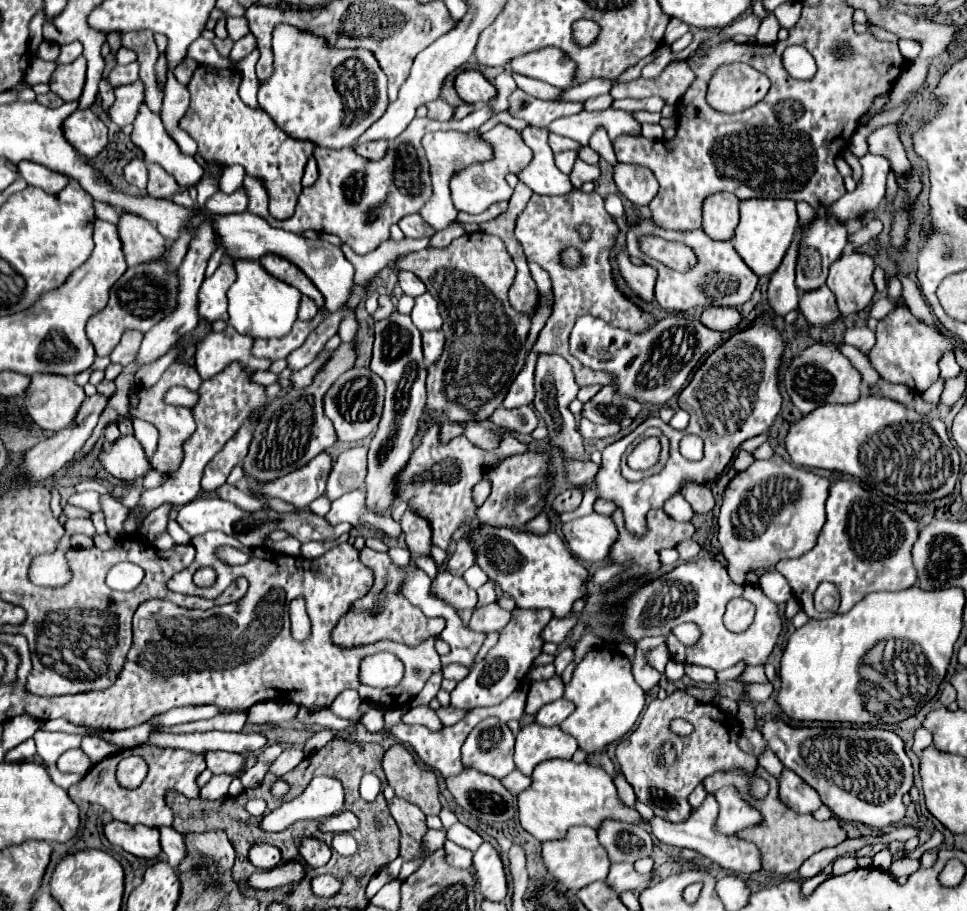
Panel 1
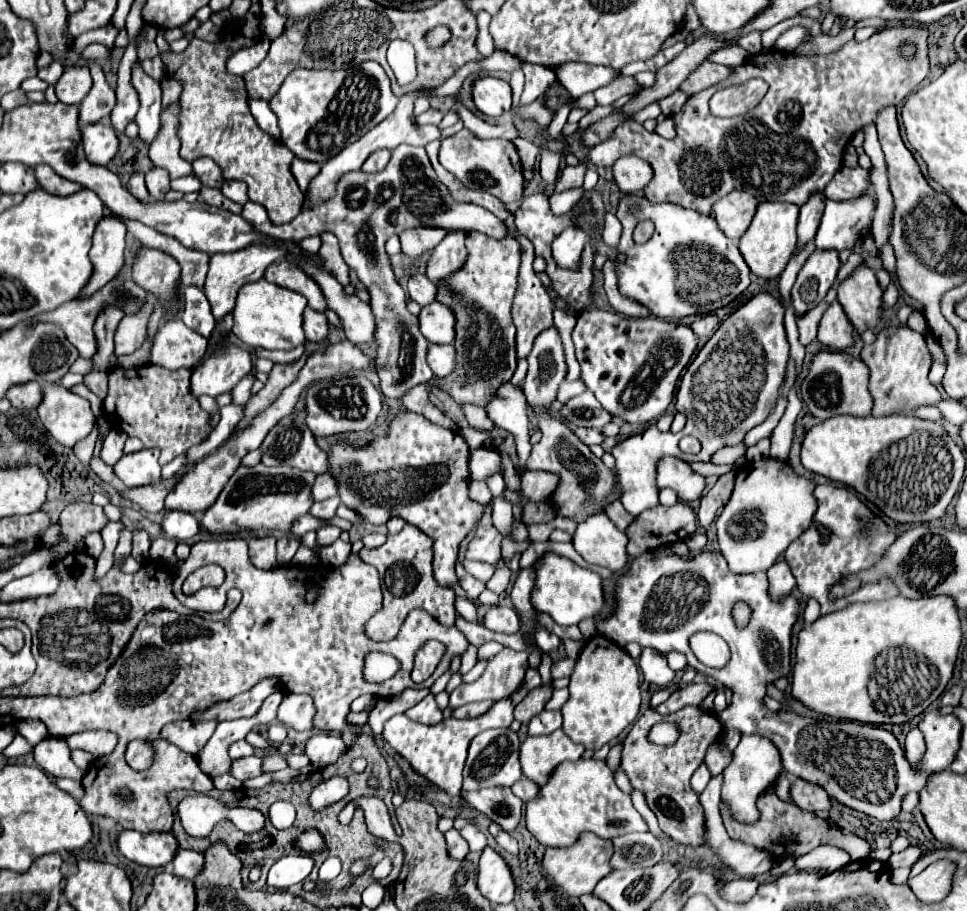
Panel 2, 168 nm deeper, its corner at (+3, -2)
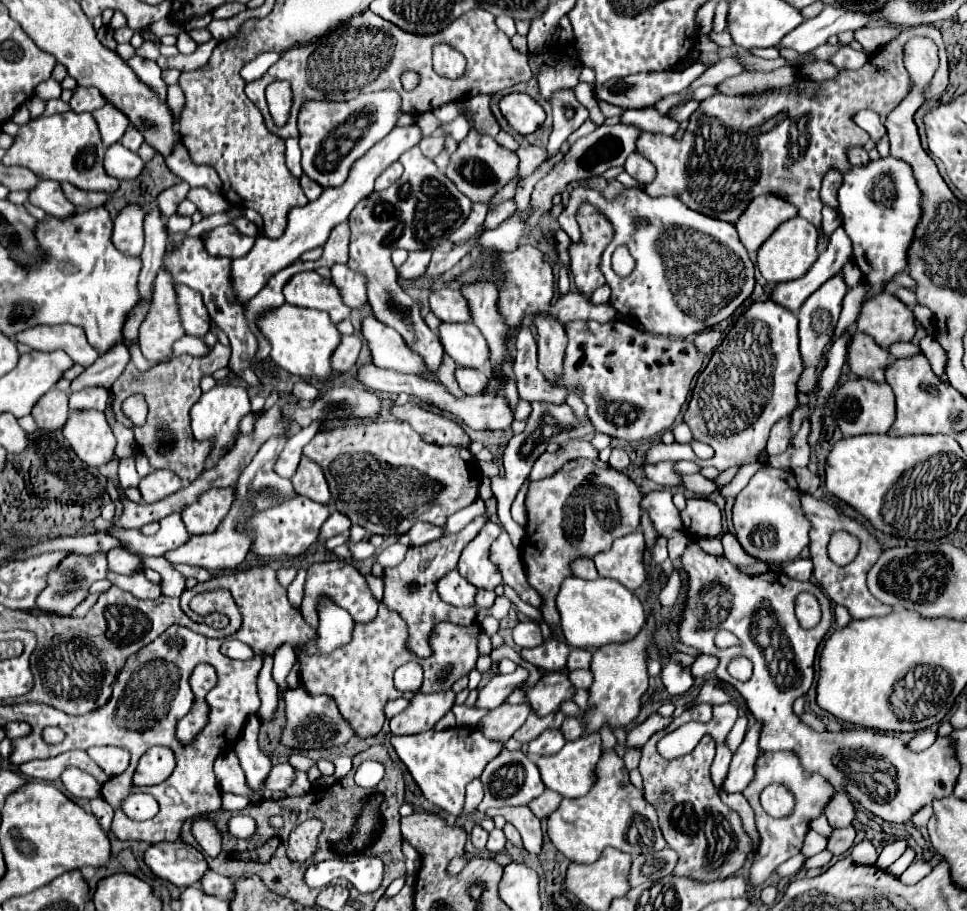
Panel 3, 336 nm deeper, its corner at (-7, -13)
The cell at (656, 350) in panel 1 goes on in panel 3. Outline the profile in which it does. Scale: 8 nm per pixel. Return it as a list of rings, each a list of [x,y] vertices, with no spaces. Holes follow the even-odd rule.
[[[619,319],[607,321],[607,323],[571,321],[565,325],[565,329],[567,329],[569,345],[567,345],[563,387],[569,389],[571,385],[579,385],[583,389],[583,401],[587,403],[587,417],[591,417],[591,423],[595,425],[595,429],[599,433],[607,433],[615,439],[625,439],[625,441],[641,441],[641,439],[649,439],[657,433],[663,433],[673,425],[675,417],[679,415],[679,411],[689,395],[693,377],[697,375],[697,371],[703,365],[703,359],[701,359],[697,347],[693,345],[693,341],[659,337],[659,335],[653,335],[647,331],[639,331],[637,327],[633,327],[625,321],[619,321]],[[609,403],[635,405],[635,409],[639,411],[635,423],[625,425],[625,427],[617,427],[615,423],[611,423],[605,413],[605,407]]]

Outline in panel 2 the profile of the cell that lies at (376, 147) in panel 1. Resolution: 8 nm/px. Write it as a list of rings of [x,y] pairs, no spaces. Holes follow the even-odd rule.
[[[377,150],[377,152],[373,152],[363,164],[363,172],[381,172],[387,166],[389,158],[391,158],[391,150]]]

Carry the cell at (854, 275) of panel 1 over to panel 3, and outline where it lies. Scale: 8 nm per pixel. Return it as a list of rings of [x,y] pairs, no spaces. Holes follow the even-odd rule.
[[[879,293],[863,303],[857,329],[871,335],[875,343],[887,349],[897,341],[911,341],[915,335],[913,313],[891,293]]]

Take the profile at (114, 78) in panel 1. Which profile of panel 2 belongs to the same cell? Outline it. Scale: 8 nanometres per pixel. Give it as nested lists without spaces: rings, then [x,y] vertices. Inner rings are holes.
[[[155,56],[153,60],[145,60],[145,62],[143,62],[143,68],[145,68],[145,72],[147,72],[151,78],[155,78],[155,80],[159,80],[159,78],[165,74],[165,66],[163,66],[163,60],[161,60],[159,56]]]

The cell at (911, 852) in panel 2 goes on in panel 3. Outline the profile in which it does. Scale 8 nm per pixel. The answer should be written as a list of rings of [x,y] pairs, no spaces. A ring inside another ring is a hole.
[[[909,847],[909,849],[907,849],[907,851],[905,851],[905,853],[903,853],[903,855],[901,855],[901,857],[899,857],[895,863],[893,863],[893,865],[891,865],[887,871],[889,871],[891,875],[899,877],[899,875],[901,875],[901,873],[903,873],[903,871],[905,871],[905,869],[907,869],[911,863],[913,863],[913,857],[915,857],[915,851]]]

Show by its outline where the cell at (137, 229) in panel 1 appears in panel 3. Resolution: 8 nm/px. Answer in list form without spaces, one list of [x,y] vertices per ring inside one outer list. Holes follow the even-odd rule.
[[[175,283],[175,293],[177,293],[177,307],[179,307],[179,319],[187,335],[203,337],[209,331],[209,315],[207,309],[201,301],[201,293]]]

